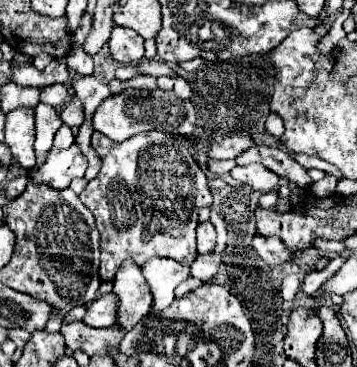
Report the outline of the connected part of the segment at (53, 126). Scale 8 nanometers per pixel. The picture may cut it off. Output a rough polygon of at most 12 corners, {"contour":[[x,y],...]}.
{"contour":[[38,104],[36,112],[36,166],[44,164],[54,134],[62,126],[56,108]]}

